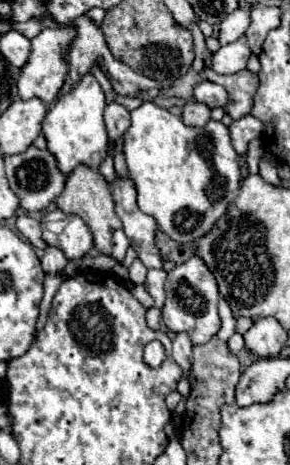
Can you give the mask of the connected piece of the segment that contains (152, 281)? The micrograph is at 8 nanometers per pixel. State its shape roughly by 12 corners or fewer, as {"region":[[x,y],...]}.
{"region":[[147,270],[143,282],[157,308],[165,300],[165,270]]}

